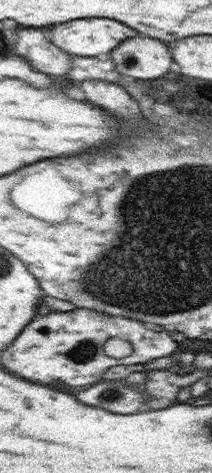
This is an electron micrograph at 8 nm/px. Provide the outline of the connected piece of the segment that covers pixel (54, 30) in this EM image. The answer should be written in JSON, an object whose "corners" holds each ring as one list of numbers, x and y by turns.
{"corners":[[98,17,52,25,46,35,52,44,72,56,96,57,112,52,125,38,137,36,137,32,115,20]]}

